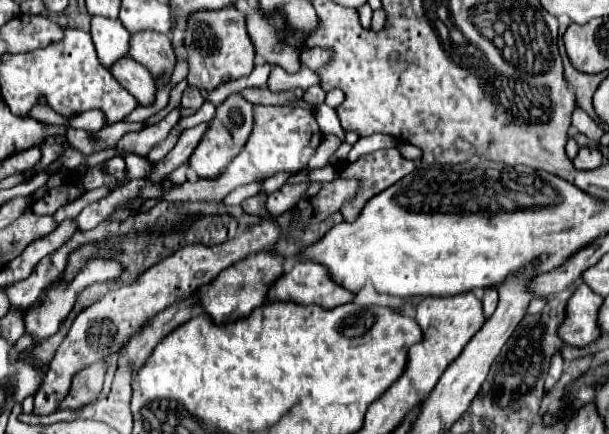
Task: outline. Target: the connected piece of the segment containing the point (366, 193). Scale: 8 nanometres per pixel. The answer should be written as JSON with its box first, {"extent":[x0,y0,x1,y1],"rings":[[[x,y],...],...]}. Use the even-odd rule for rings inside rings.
{"extent":[341,149,415,221],"rings":[[[379,149],[365,155],[361,161],[345,165],[341,171],[341,177],[355,177],[365,181],[361,185],[357,199],[341,207],[345,221],[355,221],[355,217],[359,217],[359,213],[363,211],[363,203],[379,195],[383,189],[395,185],[413,169],[415,169],[415,163],[403,159],[397,149]]]}

